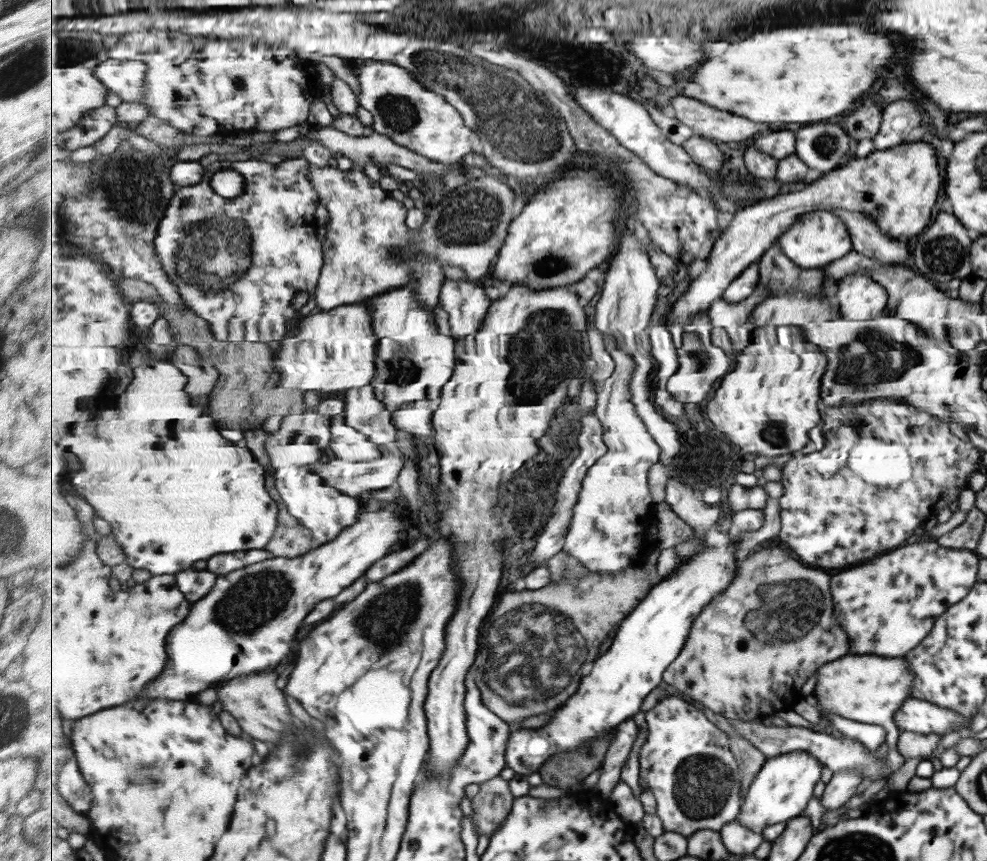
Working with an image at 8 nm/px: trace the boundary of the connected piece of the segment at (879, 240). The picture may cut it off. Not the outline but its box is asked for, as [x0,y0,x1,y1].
[831,209,909,264]

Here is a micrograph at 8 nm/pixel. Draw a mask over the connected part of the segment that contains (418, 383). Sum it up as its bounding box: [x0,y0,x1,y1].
[366,287,456,413]

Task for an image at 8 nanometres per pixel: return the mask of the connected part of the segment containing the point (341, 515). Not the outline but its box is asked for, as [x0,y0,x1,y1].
[274,466,367,548]

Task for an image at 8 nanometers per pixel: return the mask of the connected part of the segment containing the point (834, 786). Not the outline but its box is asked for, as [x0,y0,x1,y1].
[819,771,863,810]

